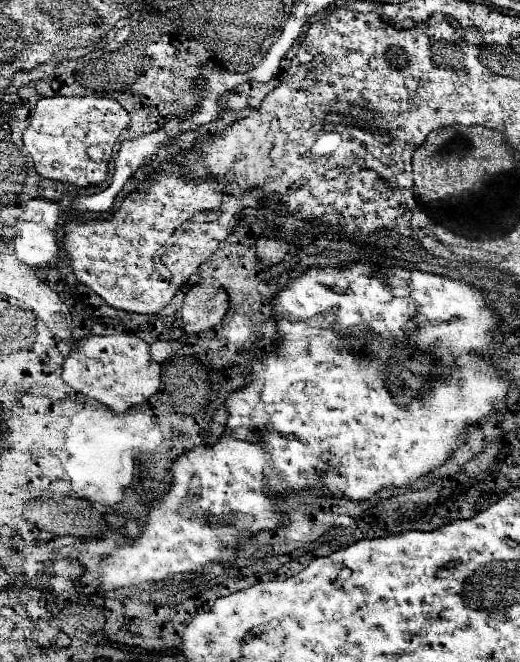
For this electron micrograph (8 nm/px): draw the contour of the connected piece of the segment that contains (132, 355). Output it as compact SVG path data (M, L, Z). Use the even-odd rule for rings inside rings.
M86 336L82 338L80 350L72 350L66 358L62 366L62 378L74 390L100 400L114 412L124 412L156 394L160 386L160 366L154 362L164 362L180 348L180 344L184 344L184 340L154 342L148 348L146 342L130 336Z

